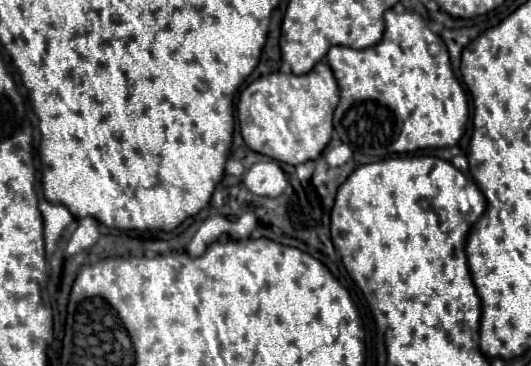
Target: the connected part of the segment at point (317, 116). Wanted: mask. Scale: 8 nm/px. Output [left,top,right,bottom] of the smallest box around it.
[238,60,338,166]

